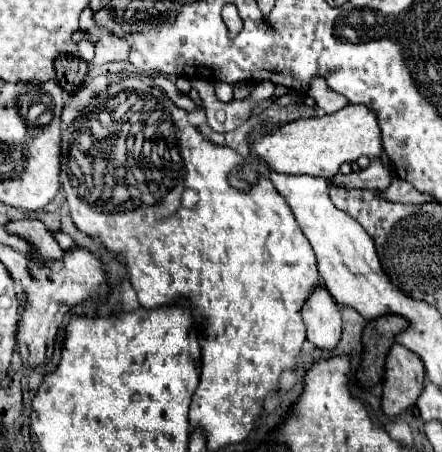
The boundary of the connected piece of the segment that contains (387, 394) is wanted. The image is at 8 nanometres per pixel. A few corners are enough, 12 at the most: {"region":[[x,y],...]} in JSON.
{"region":[[395,342],[387,354],[381,410],[393,418],[423,390],[421,358]]}

